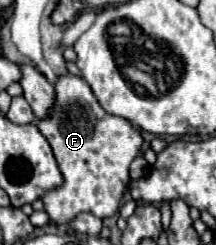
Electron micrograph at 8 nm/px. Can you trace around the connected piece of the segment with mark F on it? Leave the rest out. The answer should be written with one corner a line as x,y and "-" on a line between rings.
68,73
68,75
62,75
54,83
54,87
56,87
56,105
54,105
48,119
38,121
38,127
40,127
42,135
48,139
48,143
52,145
52,151
56,155
56,161
58,161
58,167
62,171
64,183
62,183
60,189
48,191
44,197
40,197
42,203
44,203
44,211
58,225
60,223
70,223
74,219
74,215
78,215
82,211
94,213
100,219
112,217
118,211
120,199
122,199
122,195
124,195
124,191
130,183
128,167
130,167
132,159
142,155
142,151
140,151
142,137
126,119
116,117
116,115
108,115
100,107
100,103
96,101
92,89
88,87
88,83
84,79

